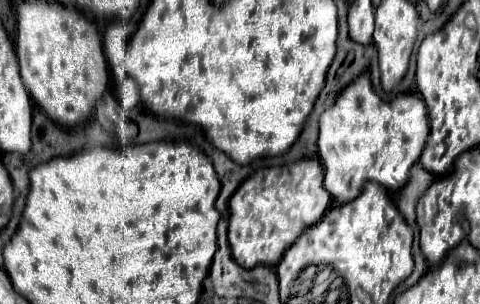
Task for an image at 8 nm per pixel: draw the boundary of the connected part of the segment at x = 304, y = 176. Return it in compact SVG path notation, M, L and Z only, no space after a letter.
M300 159L284 167L260 169L248 177L230 199L228 241L232 257L244 269L276 265L308 225L324 217L332 197L322 185L324 171L318 159Z

